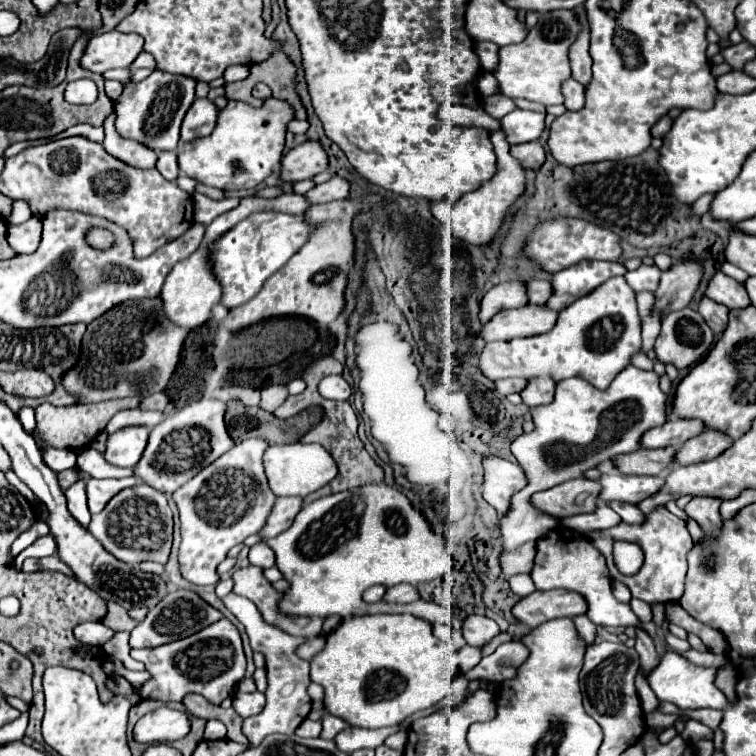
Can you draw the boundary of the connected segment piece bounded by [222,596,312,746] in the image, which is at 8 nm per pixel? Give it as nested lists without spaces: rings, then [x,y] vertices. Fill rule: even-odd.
[[[224,596],[222,602],[244,624],[246,634],[250,638],[252,650],[262,652],[264,658],[266,658],[266,674],[268,674],[266,706],[264,706],[264,710],[260,714],[250,716],[250,718],[244,720],[244,736],[248,738],[248,742],[252,746],[258,746],[268,734],[276,734],[276,732],[294,734],[294,730],[302,724],[302,720],[312,710],[312,700],[308,696],[310,664],[296,654],[298,646],[302,646],[310,638],[290,636],[290,634],[282,632],[278,626],[266,624],[266,620],[262,620],[262,614],[258,612],[258,608],[250,600],[246,600],[242,596]]]

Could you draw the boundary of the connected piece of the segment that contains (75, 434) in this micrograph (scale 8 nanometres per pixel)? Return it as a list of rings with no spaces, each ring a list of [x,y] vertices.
[[[152,394],[152,396],[136,396],[136,398],[122,398],[122,400],[106,400],[106,402],[96,402],[96,404],[78,404],[78,406],[52,406],[52,404],[42,404],[36,408],[36,434],[50,446],[54,448],[84,448],[92,444],[92,440],[106,428],[110,418],[128,408],[140,408],[140,410],[164,410],[168,406],[168,396],[166,394]]]

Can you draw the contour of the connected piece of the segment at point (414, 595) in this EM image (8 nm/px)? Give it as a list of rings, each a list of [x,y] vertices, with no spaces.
[[[398,584],[394,588],[388,588],[384,594],[384,602],[398,602],[398,604],[408,604],[418,600],[418,590],[408,584]]]

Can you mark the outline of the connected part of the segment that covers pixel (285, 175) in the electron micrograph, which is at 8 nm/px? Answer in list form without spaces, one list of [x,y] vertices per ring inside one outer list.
[[[306,140],[292,148],[282,160],[282,180],[298,182],[314,178],[328,168],[328,154],[316,140]]]

